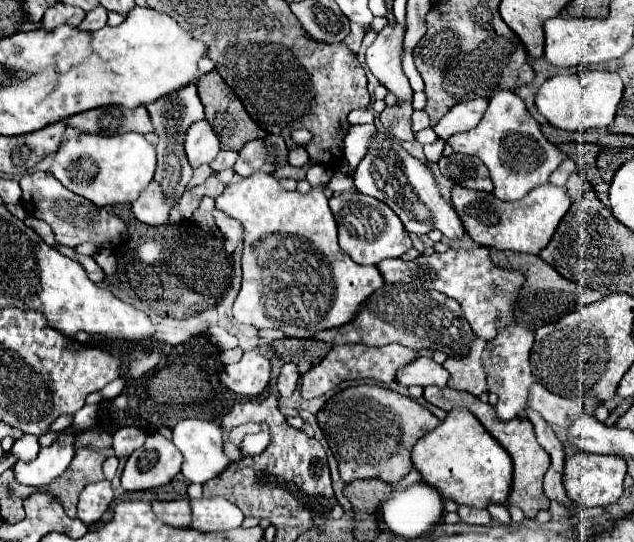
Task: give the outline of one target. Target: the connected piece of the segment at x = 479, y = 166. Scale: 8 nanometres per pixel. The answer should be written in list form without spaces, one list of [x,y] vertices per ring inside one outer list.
[[[452,154],[448,158],[440,158],[438,166],[440,166],[440,172],[454,184],[460,184],[472,190],[482,190],[482,192],[494,190],[488,168],[480,158],[474,158],[468,154]]]

